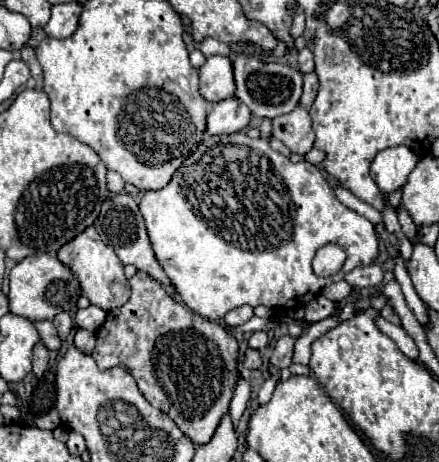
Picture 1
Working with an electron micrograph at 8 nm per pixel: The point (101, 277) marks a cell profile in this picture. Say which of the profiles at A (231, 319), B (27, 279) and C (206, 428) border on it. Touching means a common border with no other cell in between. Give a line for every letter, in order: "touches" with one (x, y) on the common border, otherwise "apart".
A: apart
B: touches (71, 271)
C: touches (127, 300)

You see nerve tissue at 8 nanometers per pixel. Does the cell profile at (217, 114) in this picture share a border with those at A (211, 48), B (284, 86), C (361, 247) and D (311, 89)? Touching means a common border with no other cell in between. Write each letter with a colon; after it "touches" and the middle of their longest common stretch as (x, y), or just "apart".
A: apart
B: touches (245, 105)
C: touches (225, 134)
D: apart

